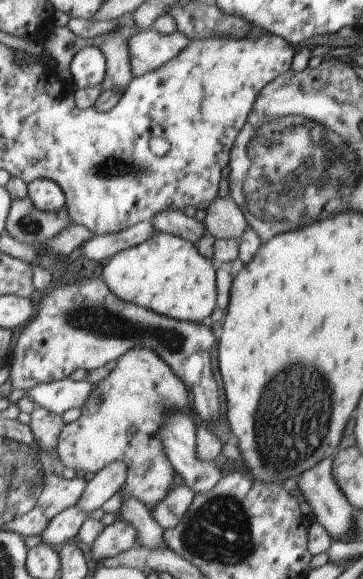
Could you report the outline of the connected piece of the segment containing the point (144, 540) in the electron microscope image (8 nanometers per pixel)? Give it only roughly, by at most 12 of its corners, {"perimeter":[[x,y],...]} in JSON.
{"perimeter":[[139,499],[122,501],[136,545],[169,548],[164,529]]}

